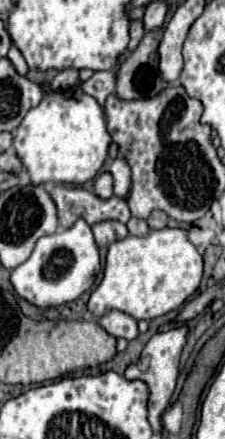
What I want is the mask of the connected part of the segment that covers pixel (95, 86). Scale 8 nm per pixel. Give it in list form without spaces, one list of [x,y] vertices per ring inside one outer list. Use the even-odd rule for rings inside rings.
[[[115,70],[95,72],[89,80],[79,80],[79,86],[85,94],[93,96],[99,104],[105,104],[105,98],[115,90]]]

